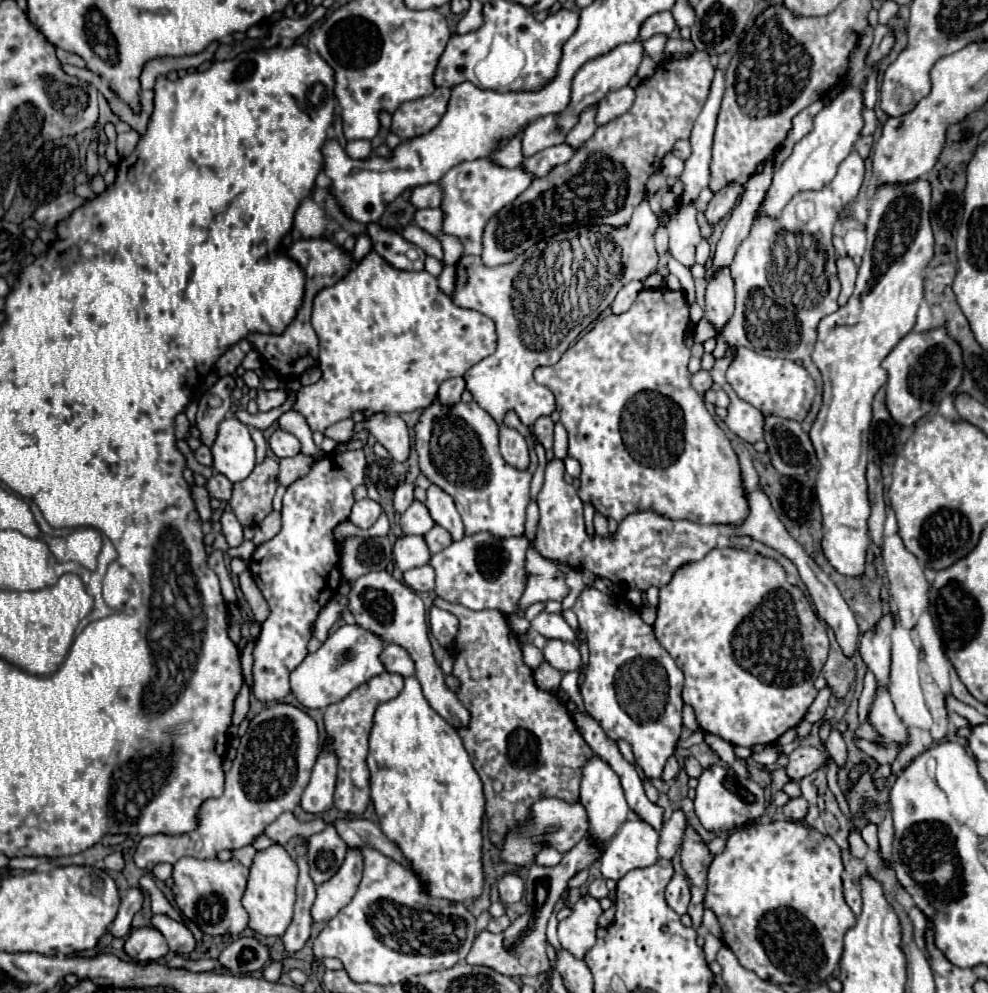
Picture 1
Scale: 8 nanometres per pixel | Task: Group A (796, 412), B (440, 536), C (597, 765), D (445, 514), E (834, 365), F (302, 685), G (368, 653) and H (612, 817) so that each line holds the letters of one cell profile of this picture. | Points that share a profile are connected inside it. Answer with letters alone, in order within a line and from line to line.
A
B
C H
D
E
F G

